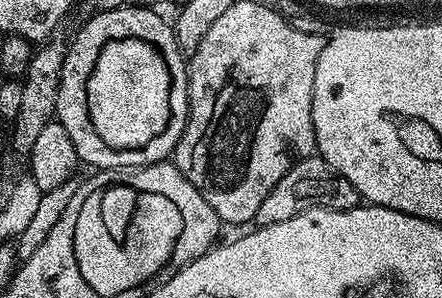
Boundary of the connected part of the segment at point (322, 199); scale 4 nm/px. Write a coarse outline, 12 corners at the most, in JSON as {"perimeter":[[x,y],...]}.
{"perimeter":[[324,157],[298,158],[257,207],[256,226],[307,209],[355,209],[357,187]]}

